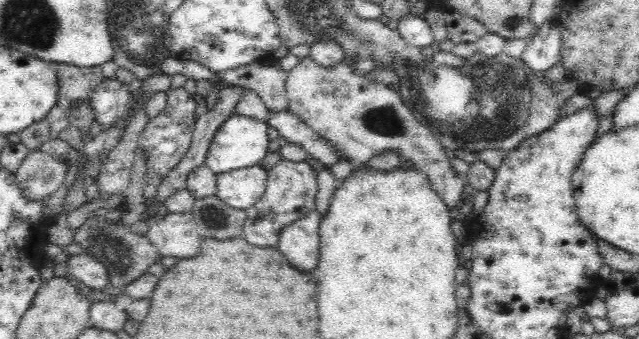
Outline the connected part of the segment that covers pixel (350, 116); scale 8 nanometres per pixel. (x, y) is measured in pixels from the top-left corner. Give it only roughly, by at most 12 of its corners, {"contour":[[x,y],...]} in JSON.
{"contour":[[300,58],[288,109],[363,165],[393,151],[443,203],[466,178],[397,89]]}

